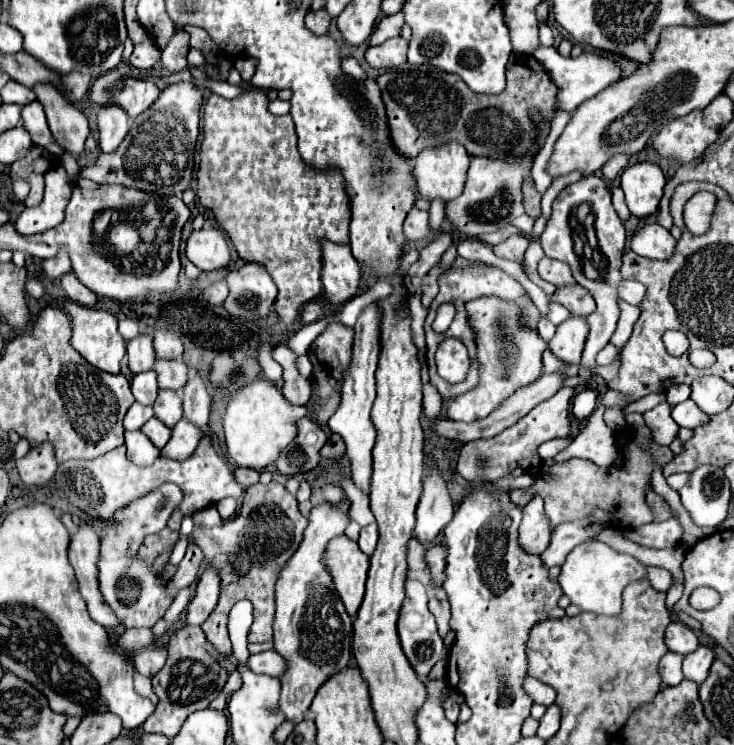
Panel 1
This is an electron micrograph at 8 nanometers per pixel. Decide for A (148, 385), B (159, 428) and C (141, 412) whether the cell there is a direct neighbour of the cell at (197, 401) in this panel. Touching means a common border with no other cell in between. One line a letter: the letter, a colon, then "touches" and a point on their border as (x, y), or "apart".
A: apart
B: apart
C: apart

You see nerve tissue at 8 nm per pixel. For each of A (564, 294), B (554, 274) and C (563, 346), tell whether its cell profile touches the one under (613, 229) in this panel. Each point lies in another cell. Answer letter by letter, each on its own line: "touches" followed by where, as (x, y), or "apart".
A: touches (590, 295)
B: touches (566, 263)
C: touches (586, 339)

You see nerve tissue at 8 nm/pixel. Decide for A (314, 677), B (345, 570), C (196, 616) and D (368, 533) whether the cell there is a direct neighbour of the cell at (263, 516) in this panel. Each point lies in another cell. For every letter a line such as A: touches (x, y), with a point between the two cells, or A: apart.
A: touches (278, 578)
B: apart
C: touches (220, 589)
D: apart

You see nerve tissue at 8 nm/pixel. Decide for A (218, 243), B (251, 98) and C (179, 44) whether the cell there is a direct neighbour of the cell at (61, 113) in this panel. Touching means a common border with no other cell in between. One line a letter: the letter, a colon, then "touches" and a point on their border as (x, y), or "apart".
A: apart
B: apart
C: apart

